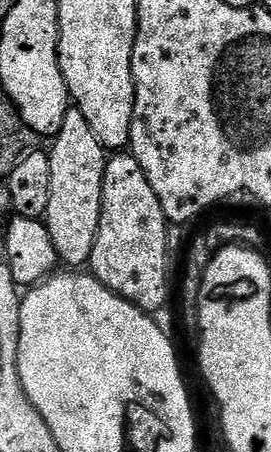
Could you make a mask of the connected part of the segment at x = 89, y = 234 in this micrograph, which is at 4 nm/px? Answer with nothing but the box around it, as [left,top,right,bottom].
[45,109,108,268]

